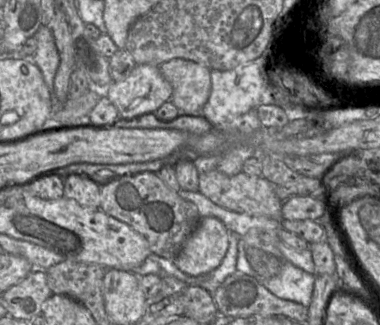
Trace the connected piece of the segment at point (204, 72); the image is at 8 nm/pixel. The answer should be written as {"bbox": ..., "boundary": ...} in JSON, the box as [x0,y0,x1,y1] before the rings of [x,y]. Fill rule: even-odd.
{"bbox":[158,58,211,115],"boundary":[[[176,58],[158,66],[163,77],[171,84],[171,101],[180,115],[202,115],[202,108],[211,93],[211,70],[191,60]]]}

